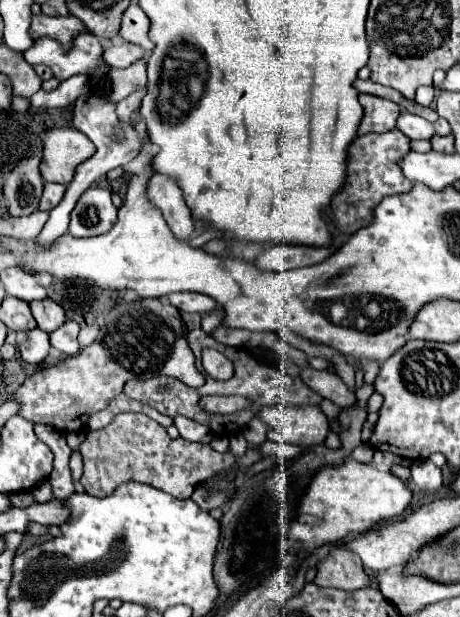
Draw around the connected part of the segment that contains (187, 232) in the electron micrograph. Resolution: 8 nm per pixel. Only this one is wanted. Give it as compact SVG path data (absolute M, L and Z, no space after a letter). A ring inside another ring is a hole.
M153 174L147 183L147 199L163 213L165 223L177 239L189 239L195 233L191 211L183 201L181 189L171 177Z

